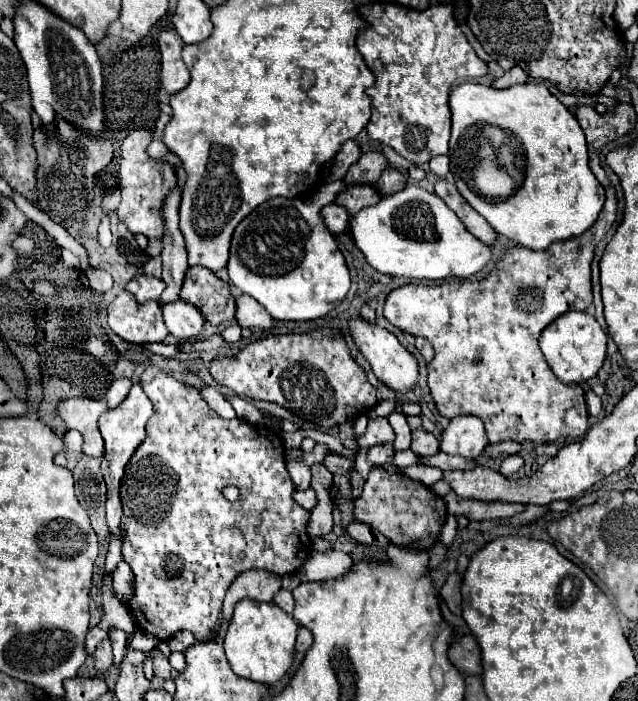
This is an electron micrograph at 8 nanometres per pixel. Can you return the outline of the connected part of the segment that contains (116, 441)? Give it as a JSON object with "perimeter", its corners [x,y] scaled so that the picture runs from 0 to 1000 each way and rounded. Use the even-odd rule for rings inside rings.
{"perimeter":[[[212,546],[202,558],[202,563],[196,566],[196,572],[177,583],[171,583],[168,589],[161,589],[155,595],[155,615],[165,626],[165,649],[158,658],[158,675],[168,692],[168,749],[171,749],[171,760],[180,763],[183,769],[190,769],[190,712],[187,712],[187,692],[190,692],[190,680],[193,680],[193,669],[202,660],[202,655],[208,652],[212,641],[227,629],[227,603],[234,601],[240,589],[240,578],[234,572],[234,566],[224,561],[221,549]]]}

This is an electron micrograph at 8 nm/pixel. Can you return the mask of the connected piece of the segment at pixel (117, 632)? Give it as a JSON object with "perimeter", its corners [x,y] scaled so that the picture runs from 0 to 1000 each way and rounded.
{"perimeter":[[[174,897],[171,900],[171,912],[177,917],[177,951],[187,951],[190,940],[193,940],[193,929],[196,929],[196,917],[199,917],[199,906],[190,897]]]}

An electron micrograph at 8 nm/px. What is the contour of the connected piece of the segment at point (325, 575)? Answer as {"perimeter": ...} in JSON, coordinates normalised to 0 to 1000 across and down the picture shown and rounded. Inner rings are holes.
{"perimeter":[[[491,786],[478,806],[466,815],[466,823],[472,829],[513,829],[513,826],[528,826],[538,823],[550,812],[553,800],[544,789],[534,786]]]}

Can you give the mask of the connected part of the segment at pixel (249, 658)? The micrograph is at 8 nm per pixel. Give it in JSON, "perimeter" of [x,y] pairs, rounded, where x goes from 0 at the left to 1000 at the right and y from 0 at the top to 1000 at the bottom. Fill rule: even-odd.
{"perimeter":[[[381,854],[368,863],[356,906],[353,906],[353,934],[362,946],[362,954],[384,969],[403,974],[431,974],[437,971],[459,946],[459,923],[466,909],[466,886],[437,872],[431,860],[406,860],[397,854]]]}

